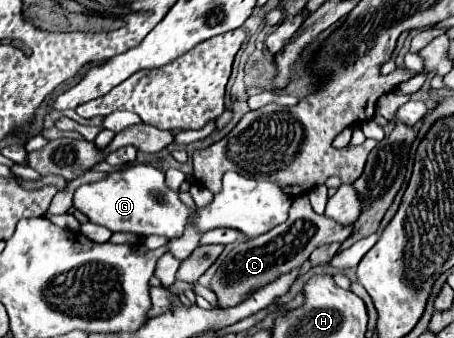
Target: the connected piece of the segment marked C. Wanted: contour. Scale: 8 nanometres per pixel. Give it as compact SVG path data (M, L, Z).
M297 196L293 200L289 218L275 226L273 230L249 240L249 242L241 242L237 248L233 248L223 266L217 270L217 274L211 280L211 290L217 294L219 298L219 306L237 306L241 300L245 300L253 290L259 290L261 286L267 286L269 282L277 280L279 276L299 268L309 254L323 246L323 244L331 244L331 242L343 242L351 232L351 226L341 226L335 224L333 220L313 212L309 198L307 196Z

